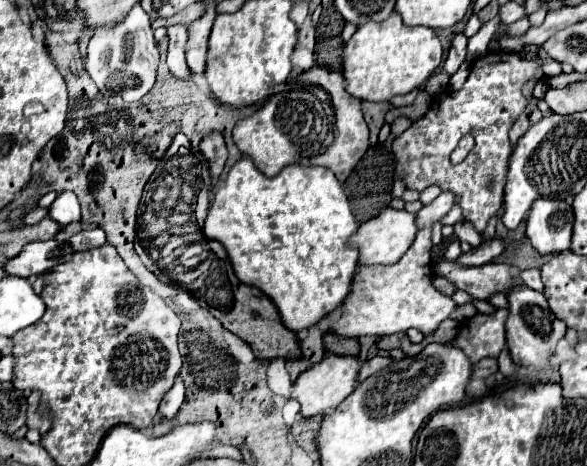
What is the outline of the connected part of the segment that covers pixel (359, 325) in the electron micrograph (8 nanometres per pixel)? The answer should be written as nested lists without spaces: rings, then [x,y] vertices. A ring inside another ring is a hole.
[[[442,191],[430,205],[418,211],[418,221],[422,221],[422,233],[414,239],[414,245],[392,265],[366,265],[354,275],[352,291],[344,301],[340,319],[332,325],[332,331],[344,337],[362,337],[362,335],[394,335],[404,333],[410,327],[418,329],[424,337],[430,337],[444,319],[456,311],[452,297],[440,293],[432,285],[430,227],[434,221],[440,221],[454,205],[456,197],[450,191]]]

